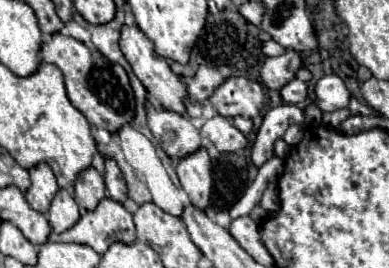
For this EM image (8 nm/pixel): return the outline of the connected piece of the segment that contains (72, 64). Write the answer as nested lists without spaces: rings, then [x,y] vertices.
[[[56,32],[50,42],[42,44],[42,60],[58,66],[64,74],[66,90],[70,102],[88,118],[88,122],[96,128],[104,128],[110,134],[118,132],[126,122],[134,120],[136,114],[136,100],[128,80],[126,70],[120,64],[106,62],[102,58],[92,58],[90,48],[82,42]]]

